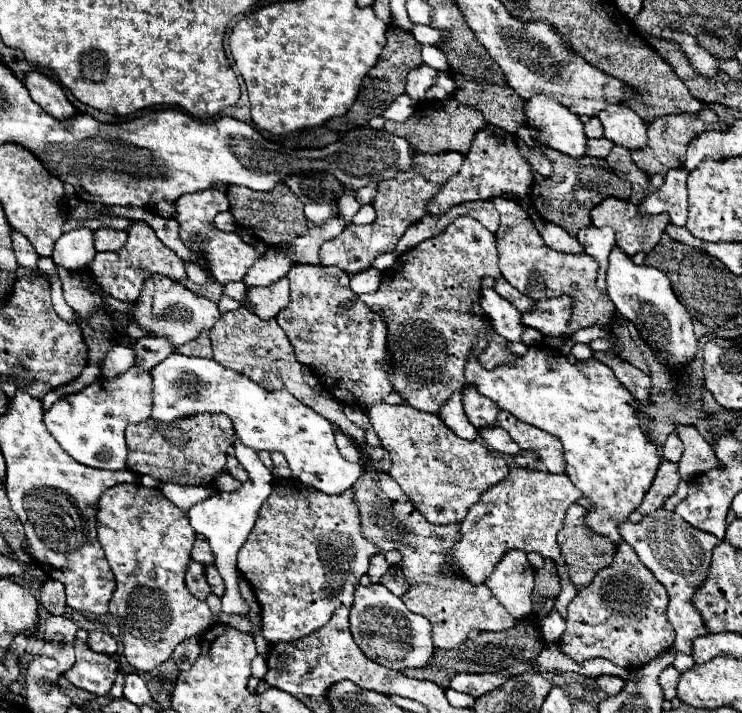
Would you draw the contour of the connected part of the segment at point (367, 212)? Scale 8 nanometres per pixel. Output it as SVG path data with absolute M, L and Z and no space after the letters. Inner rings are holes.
M371 204L361 206L361 210L353 216L353 224L371 224L375 220L375 210L371 208Z

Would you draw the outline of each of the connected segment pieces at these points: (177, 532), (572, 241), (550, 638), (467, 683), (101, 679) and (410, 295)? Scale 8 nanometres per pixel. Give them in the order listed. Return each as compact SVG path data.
M119 484L105 490L97 502L97 538L107 554L109 566L117 578L117 590L109 602L109 612L121 620L119 624L127 632L123 636L123 656L137 674L151 674L157 666L171 658L177 644L205 632L213 618L205 602L197 600L185 588L185 572L191 562L191 548L195 542L195 530L189 524L187 514L171 504L157 488L143 488L141 484Z
M539 220L539 234L545 240L545 244L551 246L553 250L557 250L557 252L565 252L565 254L583 252L583 246L577 242L577 238L569 236L563 228L559 228L559 226L551 224L551 222Z
M553 610L551 614L547 614L547 616L541 620L539 626L541 626L543 640L545 640L547 644L555 644L555 642L561 638L563 630L565 630L565 620Z
M495 672L495 674L457 674L451 680L449 687L457 692L465 692L471 696L483 696L499 686L505 684L505 680L511 678L507 672Z
M75 640L75 652L77 652L77 662L71 670L65 672L65 678L73 686L87 690L96 697L107 696L117 672L115 660L111 656L93 652L81 640Z
M459 216L441 236L423 240L415 248L403 252L397 258L395 268L383 272L381 286L377 292L359 296L359 300L365 302L373 312L377 312L387 324L387 350L391 354L389 382L411 408L435 414L439 412L439 404L443 404L443 400L447 400L451 392L463 386L463 360L467 360L471 344L479 334L491 334L491 344L479 358L483 368L493 370L499 364L515 358L515 354L507 350L507 340L495 336L491 320L487 320L487 316L483 316L483 308L479 308L481 278L499 274L501 272L497 268L495 234L491 234L475 218Z

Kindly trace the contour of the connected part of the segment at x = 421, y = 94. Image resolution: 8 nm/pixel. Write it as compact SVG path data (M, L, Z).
M421 64L417 66L415 70L409 72L407 76L407 84L405 84L405 94L419 102L419 100L425 100L425 92L431 88L431 84L437 80L438 71Z

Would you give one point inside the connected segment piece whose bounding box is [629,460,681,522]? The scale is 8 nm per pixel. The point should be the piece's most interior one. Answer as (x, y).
(667, 478)

